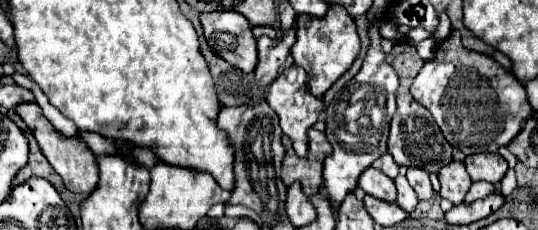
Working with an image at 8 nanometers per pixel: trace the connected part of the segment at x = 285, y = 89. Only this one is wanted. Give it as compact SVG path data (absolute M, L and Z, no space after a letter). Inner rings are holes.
M291 65L291 67L285 67L283 73L271 83L269 87L269 95L267 95L267 101L269 105L275 109L275 113L279 115L279 121L281 121L281 129L283 133L293 141L293 149L297 155L305 157L307 155L307 129L319 121L319 115L323 113L323 101L313 97L309 91L307 91L307 73L297 67L297 65Z

